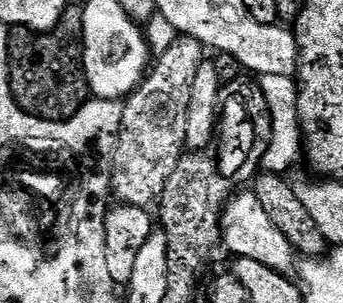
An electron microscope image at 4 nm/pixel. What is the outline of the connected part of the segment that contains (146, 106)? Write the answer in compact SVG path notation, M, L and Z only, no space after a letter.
M178 35L175 42L156 57L142 84L125 98L110 177L113 196L118 196L121 204L153 206L176 171L186 149L188 107L196 71L200 71L204 63L202 53L204 47L199 41Z

